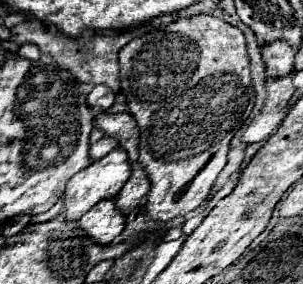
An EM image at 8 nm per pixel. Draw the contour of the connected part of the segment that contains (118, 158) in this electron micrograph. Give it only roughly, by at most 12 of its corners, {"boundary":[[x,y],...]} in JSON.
{"boundary":[[116,146],[74,174],[62,214],[80,220],[114,198],[130,178],[128,154]]}

